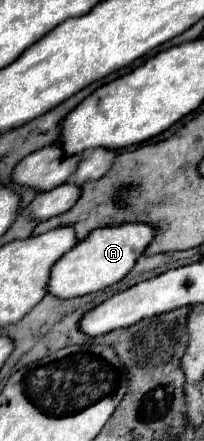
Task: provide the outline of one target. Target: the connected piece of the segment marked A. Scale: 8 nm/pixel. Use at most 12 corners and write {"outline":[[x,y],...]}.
{"outline":[[153,226],[97,228],[55,264],[51,294],[77,298],[119,282]]}

